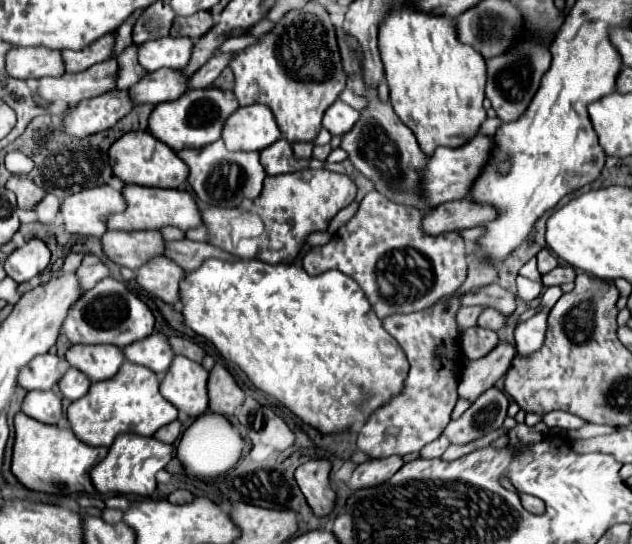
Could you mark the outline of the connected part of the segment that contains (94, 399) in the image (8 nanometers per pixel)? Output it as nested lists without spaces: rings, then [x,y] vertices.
[[[126,362],[114,378],[92,382],[88,394],[70,404],[68,422],[72,432],[90,446],[112,446],[114,438],[124,432],[152,436],[158,428],[178,418],[178,410],[160,394],[158,386],[160,378],[152,370]]]

